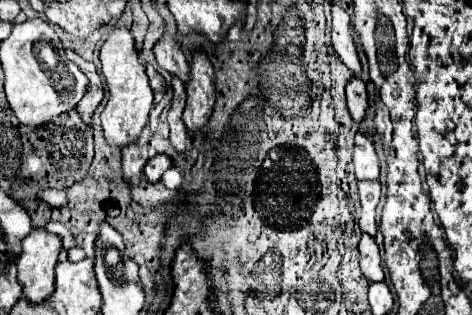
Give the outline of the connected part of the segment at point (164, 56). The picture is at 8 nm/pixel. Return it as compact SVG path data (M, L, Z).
M164 35L156 45L154 45L154 55L158 65L168 71L170 75L178 77L184 85L190 81L190 67L186 63L186 55L180 47L178 41L170 39L168 35Z

